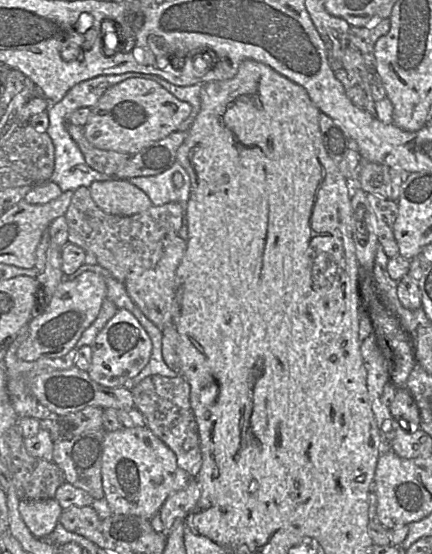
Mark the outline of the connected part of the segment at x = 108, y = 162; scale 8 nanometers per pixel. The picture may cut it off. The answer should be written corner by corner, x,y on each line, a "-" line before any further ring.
67,123
67,131
80,148
86,164
93,170
114,176
130,158
130,154
94,147
85,137
83,127

